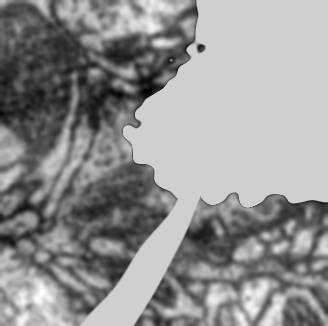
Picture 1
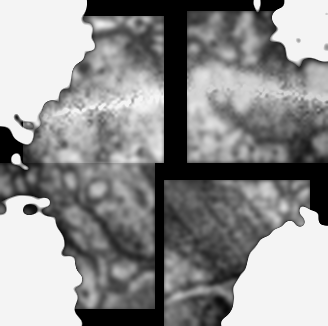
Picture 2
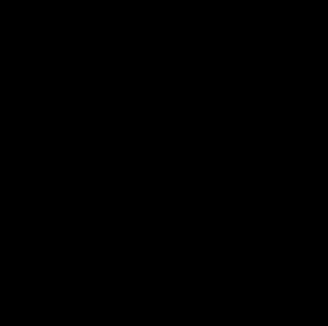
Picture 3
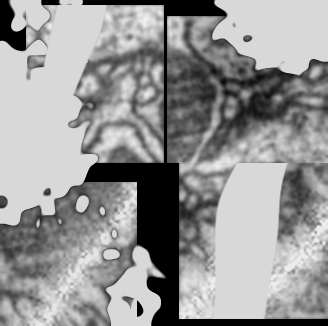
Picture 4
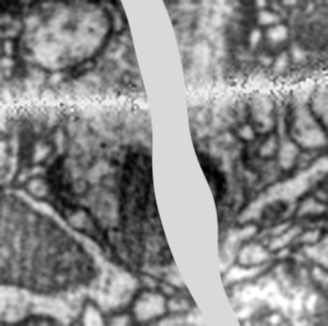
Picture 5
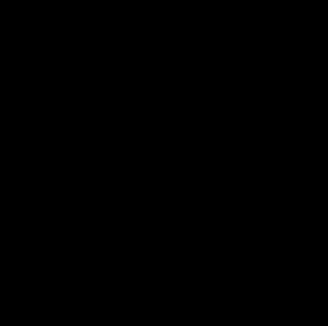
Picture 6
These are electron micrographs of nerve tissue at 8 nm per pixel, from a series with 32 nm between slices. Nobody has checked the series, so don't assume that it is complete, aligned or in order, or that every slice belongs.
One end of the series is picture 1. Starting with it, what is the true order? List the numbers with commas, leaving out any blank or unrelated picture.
1, 5, 4, 2

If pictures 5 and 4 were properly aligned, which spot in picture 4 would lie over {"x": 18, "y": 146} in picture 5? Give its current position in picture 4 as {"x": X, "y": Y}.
{"x": 263, "y": 75}

